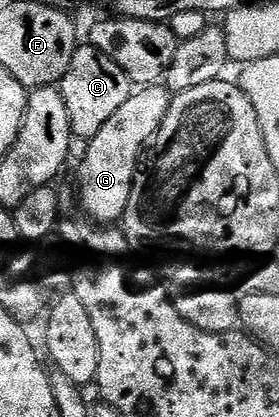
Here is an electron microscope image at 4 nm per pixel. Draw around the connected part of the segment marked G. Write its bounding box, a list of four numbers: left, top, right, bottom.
[79,83,172,223]

